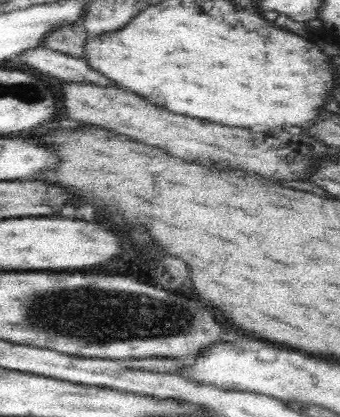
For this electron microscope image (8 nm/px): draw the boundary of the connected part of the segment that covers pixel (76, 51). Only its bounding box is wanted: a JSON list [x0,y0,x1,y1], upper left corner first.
[41,21,87,58]

